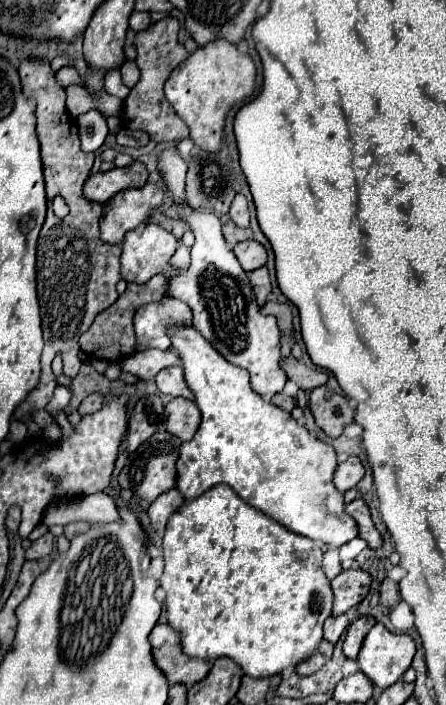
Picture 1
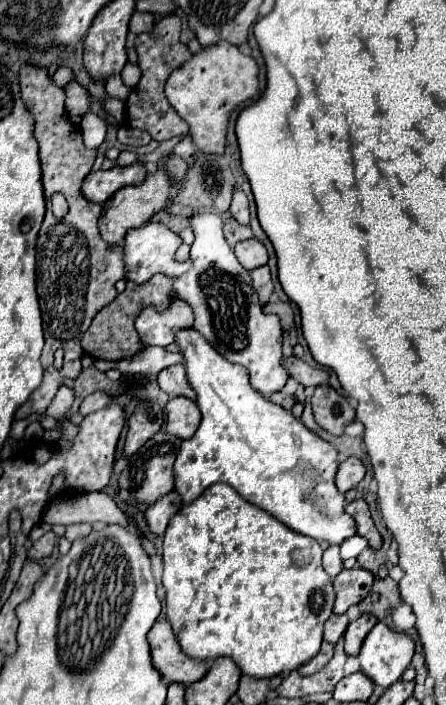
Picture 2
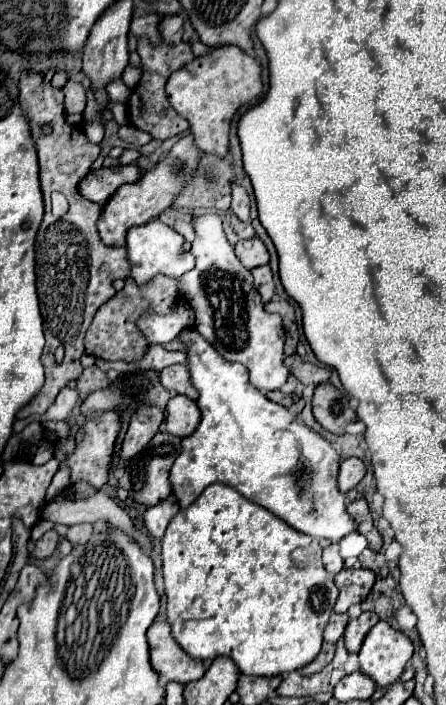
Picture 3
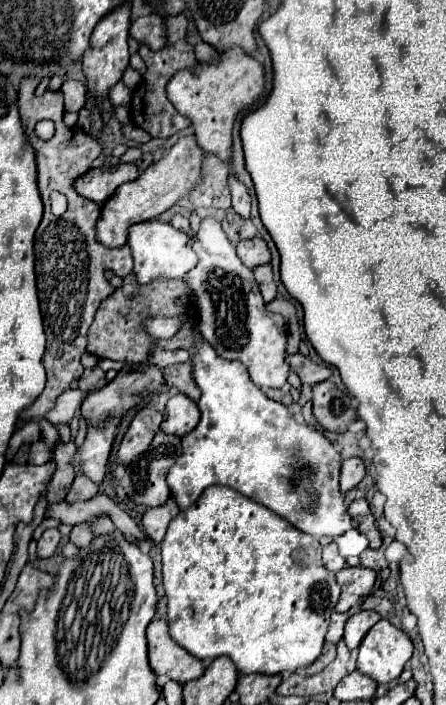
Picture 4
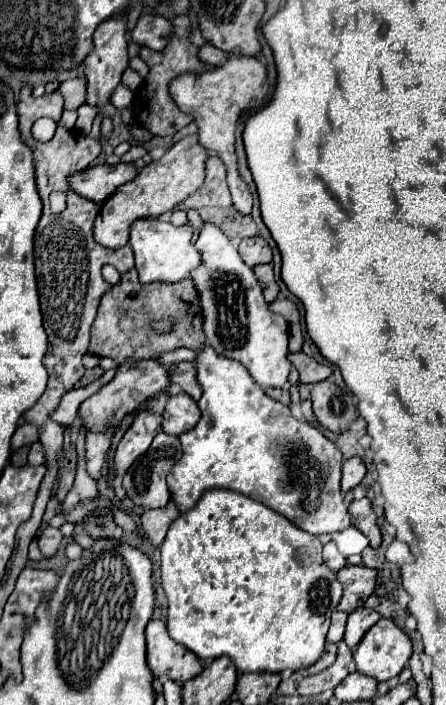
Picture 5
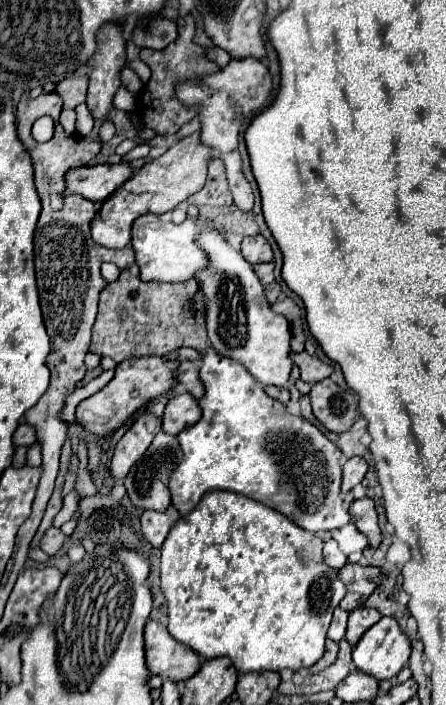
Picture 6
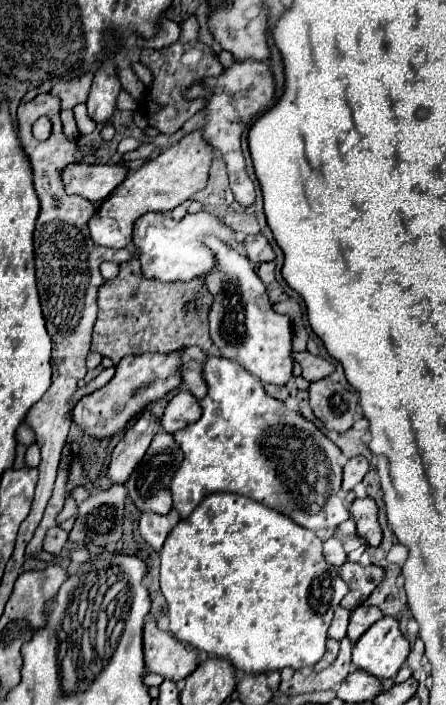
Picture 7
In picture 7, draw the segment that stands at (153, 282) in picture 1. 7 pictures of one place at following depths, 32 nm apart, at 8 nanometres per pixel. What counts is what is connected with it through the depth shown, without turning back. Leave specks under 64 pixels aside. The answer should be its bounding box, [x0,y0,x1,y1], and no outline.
[90,250,212,364]

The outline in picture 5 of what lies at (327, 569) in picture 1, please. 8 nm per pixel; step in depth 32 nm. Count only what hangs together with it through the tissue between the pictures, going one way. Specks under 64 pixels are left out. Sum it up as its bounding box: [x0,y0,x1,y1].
[324,542,346,572]

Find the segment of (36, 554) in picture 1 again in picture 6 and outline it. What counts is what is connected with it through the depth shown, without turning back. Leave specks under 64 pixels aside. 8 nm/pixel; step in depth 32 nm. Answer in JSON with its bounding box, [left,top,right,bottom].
[40,528,66,556]

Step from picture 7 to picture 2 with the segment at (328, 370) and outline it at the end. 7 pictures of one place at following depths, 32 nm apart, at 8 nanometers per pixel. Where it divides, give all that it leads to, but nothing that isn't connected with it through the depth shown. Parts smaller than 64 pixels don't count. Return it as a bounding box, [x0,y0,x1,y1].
[282,356,328,388]

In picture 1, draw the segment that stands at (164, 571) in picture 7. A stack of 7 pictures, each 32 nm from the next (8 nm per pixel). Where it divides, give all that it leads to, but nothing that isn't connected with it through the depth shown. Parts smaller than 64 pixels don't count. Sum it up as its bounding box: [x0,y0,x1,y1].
[160,484,332,678]

